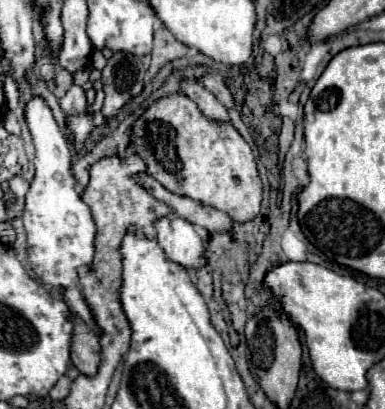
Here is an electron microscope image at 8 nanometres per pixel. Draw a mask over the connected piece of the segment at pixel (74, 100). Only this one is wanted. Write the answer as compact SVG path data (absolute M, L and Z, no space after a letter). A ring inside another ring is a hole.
M72 85L70 89L68 89L68 93L60 99L60 107L62 107L62 111L66 113L66 115L70 115L70 113L76 113L76 115L82 115L84 111L86 111L86 95L84 95L84 91L82 91L82 87L78 87L78 85Z

